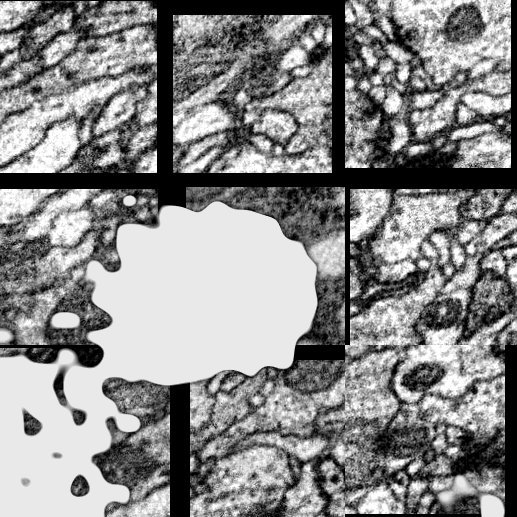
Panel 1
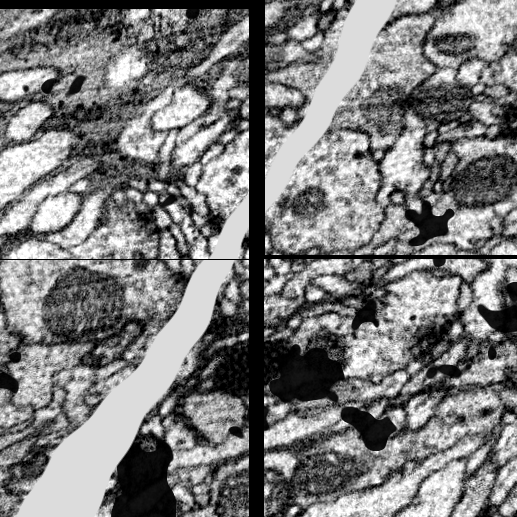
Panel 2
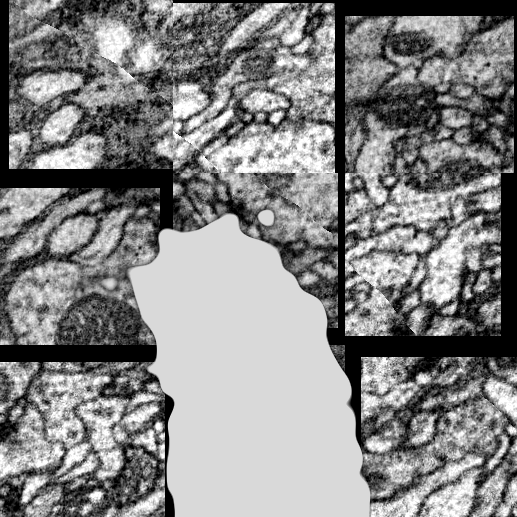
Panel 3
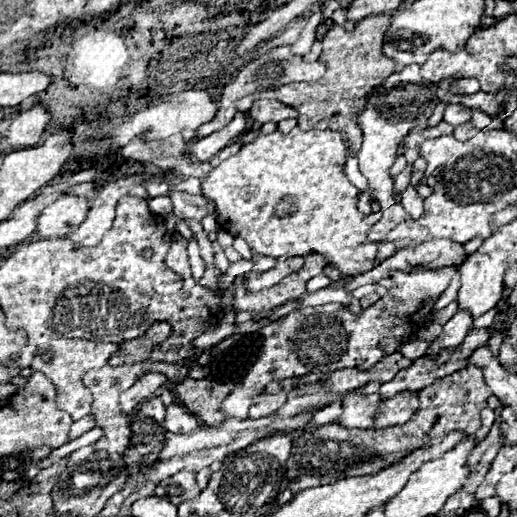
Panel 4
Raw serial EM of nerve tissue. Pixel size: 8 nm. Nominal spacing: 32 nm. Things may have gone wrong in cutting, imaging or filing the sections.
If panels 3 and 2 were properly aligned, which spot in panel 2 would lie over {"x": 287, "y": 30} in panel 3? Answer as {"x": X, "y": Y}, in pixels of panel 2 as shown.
{"x": 300, "y": 23}

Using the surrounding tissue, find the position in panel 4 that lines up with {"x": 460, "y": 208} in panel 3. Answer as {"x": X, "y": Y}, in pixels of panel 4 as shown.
{"x": 496, "y": 220}

